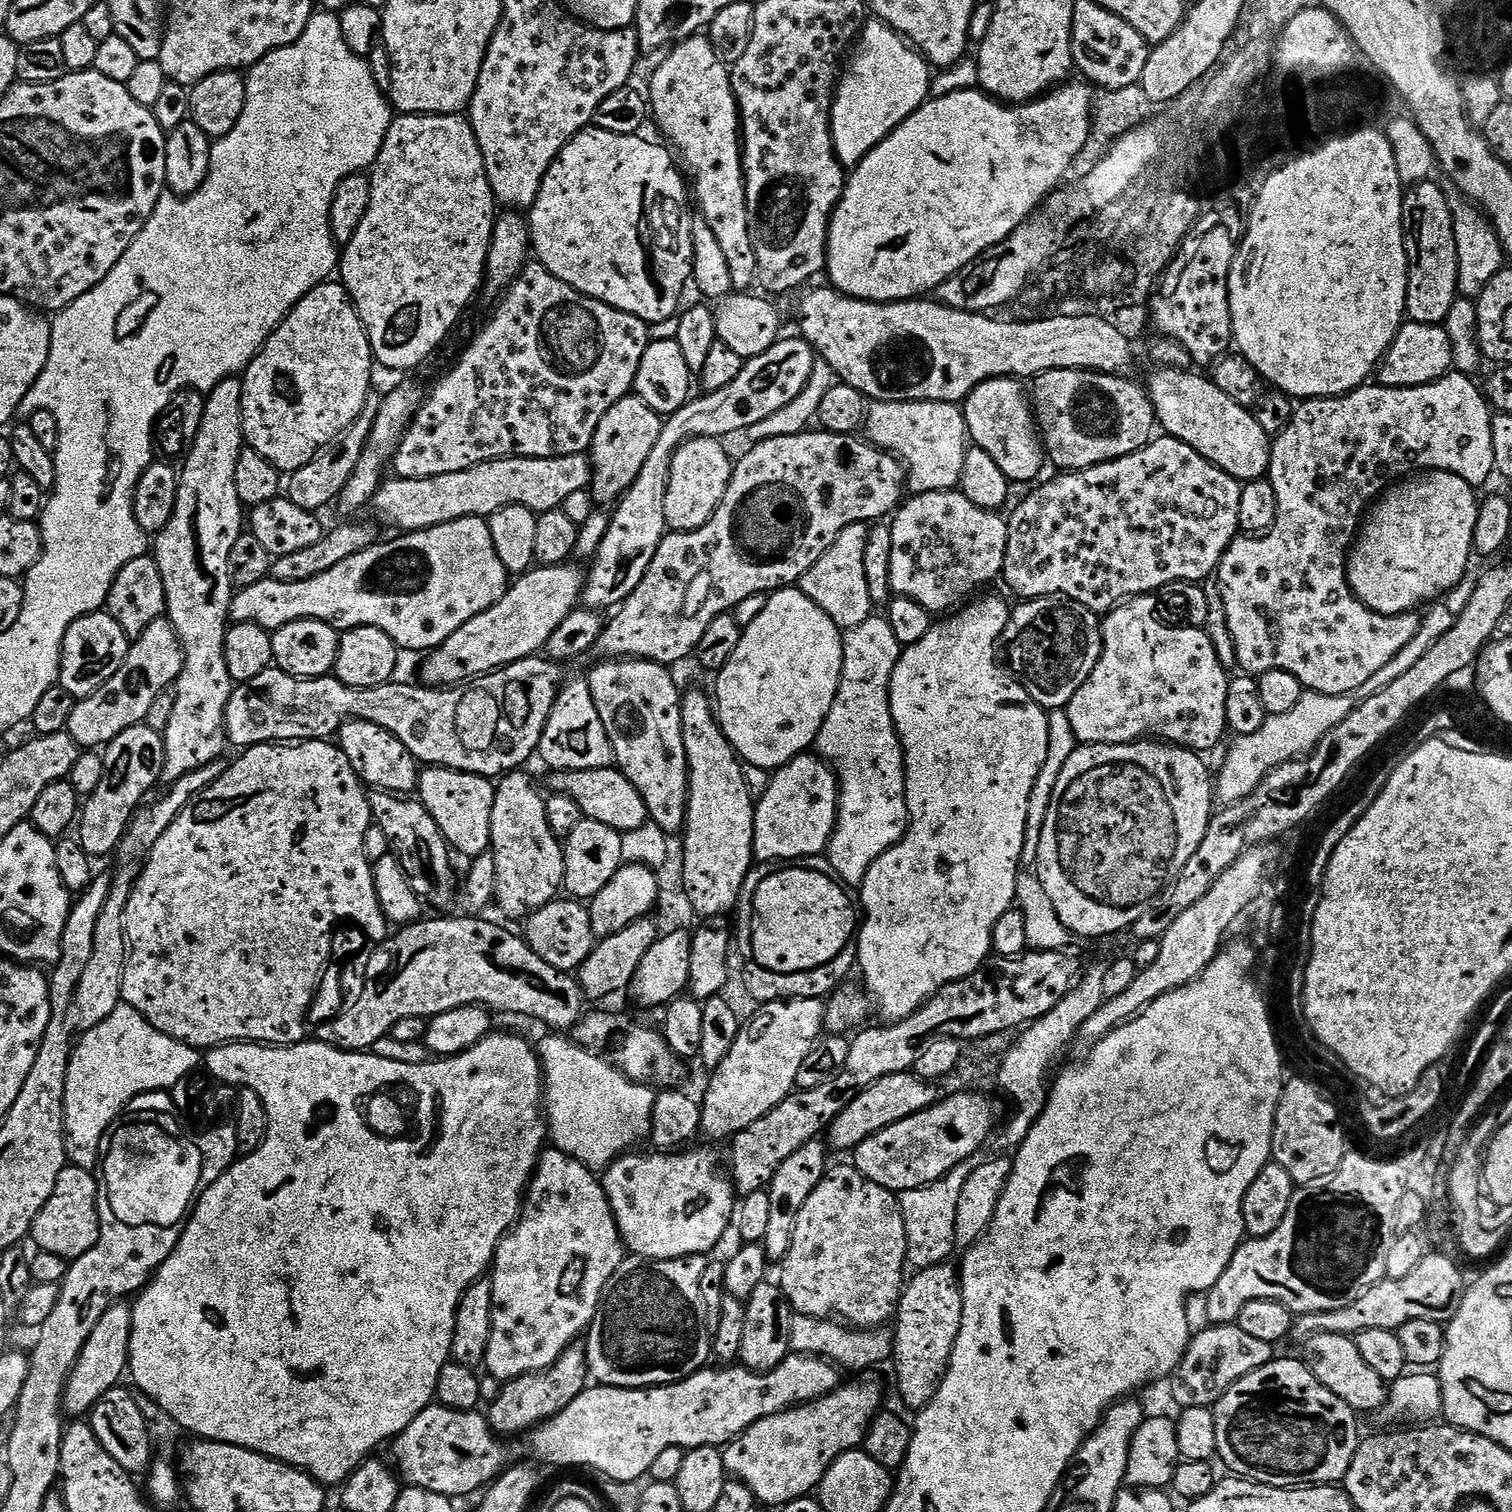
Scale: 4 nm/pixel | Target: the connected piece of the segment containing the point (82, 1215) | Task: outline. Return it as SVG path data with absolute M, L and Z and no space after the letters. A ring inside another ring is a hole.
M66 1166L54 1182L54 1194L46 1198L46 1206L38 1210L32 1223L30 1240L42 1252L58 1254L58 1258L69 1262L82 1258L100 1237L100 1197L101 1185L92 1177L93 1173L86 1168Z

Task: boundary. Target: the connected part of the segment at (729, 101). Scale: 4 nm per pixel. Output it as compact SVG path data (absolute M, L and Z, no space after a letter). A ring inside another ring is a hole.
M704 34L681 40L664 58L653 70L652 81L646 87L651 119L654 124L656 120L665 136L663 139L672 140L671 147L678 156L680 151L679 159L690 181L695 203L696 200L700 203L699 215L706 226L714 230L714 238L718 238L718 246L730 265L733 289L737 293L747 293L756 284L758 258L748 229L740 110L732 92L729 65L714 54L714 46L710 46Z

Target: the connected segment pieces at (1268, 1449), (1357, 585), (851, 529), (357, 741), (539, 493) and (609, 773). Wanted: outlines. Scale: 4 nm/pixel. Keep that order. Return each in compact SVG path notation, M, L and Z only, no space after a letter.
M1273 1358L1266 1366L1246 1374L1246 1378L1238 1378L1238 1382L1234 1382L1234 1386L1230 1386L1230 1390L1226 1390L1226 1394L1222 1394L1222 1398L1214 1405L1216 1450L1219 1459L1224 1459L1225 1466L1232 1471L1229 1473L1233 1477L1255 1480L1257 1484L1269 1484L1275 1488L1299 1488L1309 1484L1339 1485L1343 1481L1344 1475L1350 1470L1350 1462L1362 1439L1362 1431L1360 1432L1359 1426L1356 1425L1356 1420L1358 1420L1357 1413L1353 1412L1350 1406L1346 1406L1346 1402L1342 1402L1342 1398L1338 1398L1338 1394L1330 1394L1330 1390L1326 1390L1326 1386L1322 1386L1322 1382L1318 1382L1318 1378L1314 1378L1312 1371L1304 1365L1303 1359L1280 1360L1280 1358Z
M1431 470L1421 471L1391 485L1371 505L1351 545L1346 575L1353 595L1379 616L1403 616L1419 604L1439 601L1443 592L1450 591L1463 578L1468 559L1473 559L1474 522L1478 522L1480 509L1476 492L1477 489L1458 478L1458 474Z
M867 523L846 526L846 530L842 530L842 534L834 538L834 546L830 546L830 550L826 550L826 554L822 554L822 558L818 558L818 562L814 562L814 566L810 566L810 570L806 570L804 577L798 581L798 587L806 594L806 598L813 600L841 630L847 630L866 622L866 618L874 612L870 586L866 586L865 554L869 531Z
M359 718L345 720L338 733L338 746L346 754L356 775L369 789L393 794L412 794L417 791L421 765L410 754L410 750L406 750L406 746L402 746L402 742L390 734L390 730Z
M587 455L518 456L491 460L454 474L434 478L385 479L374 497L374 509L388 524L405 533L422 532L467 516L493 516L506 506L526 506L537 514L563 509L570 494L587 489L592 483L592 466Z
M595 768L594 770L578 770L577 772L557 771L552 780L553 793L569 796L578 802L585 820L602 822L602 826L610 826L615 832L625 833L637 830L648 822L646 802L642 802L642 794L634 790L632 783L620 773L620 769Z

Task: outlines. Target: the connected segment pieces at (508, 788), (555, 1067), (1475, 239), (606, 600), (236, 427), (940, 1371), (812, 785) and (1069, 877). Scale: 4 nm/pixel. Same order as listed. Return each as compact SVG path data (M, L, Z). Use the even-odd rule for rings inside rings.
M527 771L509 772L496 784L494 814L490 818L492 847L490 854L496 867L495 903L512 920L527 921L532 913L542 910L549 902L561 895L564 886L564 845L550 830L546 820L546 796L536 789L536 784L527 776Z
M548 1034L538 1044L538 1055L544 1074L544 1102L546 1132L551 1143L567 1156L572 1156L593 1170L607 1170L615 1160L625 1155L640 1139L652 1131L652 1113L658 1099L657 1093L647 1084L635 1084L613 1064L595 1051L579 1047L560 1034Z
M1457 203L1452 210L1452 221L1454 222L1454 238L1456 239L1456 249L1458 250L1458 292L1460 297L1450 308L1447 318L1443 322L1443 327L1447 330L1447 337L1450 338L1452 350L1453 369L1464 375L1475 375L1476 370L1482 361L1480 344L1477 342L1477 310L1475 303L1464 296L1479 298L1482 290L1498 274L1501 268L1505 267L1506 257L1504 248L1500 245L1500 240L1496 236L1496 231L1488 223L1487 216L1477 210L1471 203Z
M780 338L765 353L745 359L742 374L738 374L730 386L722 386L722 390L717 392L697 395L686 406L682 406L682 410L664 420L664 430L658 442L654 442L654 450L650 450L650 458L646 458L646 466L642 466L642 474L638 474L638 478L615 505L616 513L607 523L608 533L602 538L601 546L591 561L592 569L587 569L582 593L583 607L589 610L612 610L630 598L634 590L638 590L658 546L669 531L666 522L666 486L670 478L672 456L679 451L681 444L703 436L725 438L735 432L747 433L748 428L777 414L802 393L818 357L806 341L795 339Z
M227 376L218 382L207 393L202 414L202 426L198 426L198 438L194 438L194 446L188 455L183 457L184 469L179 469L180 485L178 498L174 506L174 518L161 532L154 536L154 555L158 568L162 570L162 580L166 586L168 599L167 619L171 620L184 645L184 669L177 678L174 691L174 714L170 714L170 723L162 733L164 738L164 775L165 785L170 785L182 774L190 774L210 762L221 759L225 755L224 748L228 744L228 732L224 728L226 706L232 697L234 682L230 678L230 670L226 670L224 657L224 634L230 627L230 613L234 589L230 578L230 550L234 550L234 542L246 528L246 508L238 496L235 485L235 471L239 456L245 450L244 419L242 418L242 386L243 379Z
M951 1263L919 1269L916 1277L905 1283L896 1306L891 1325L892 1358L890 1369L896 1375L896 1392L900 1400L911 1410L925 1408L938 1394L948 1363L954 1350L954 1342L962 1326L962 1290L960 1273Z
M816 754L795 756L788 764L771 773L768 788L755 801L754 846L752 855L757 861L776 860L779 862L800 862L808 856L827 853L836 828L836 809L838 807L838 785L836 774Z
M1133 742L1130 744L1085 744L1077 747L1074 754L1062 766L1062 774L1058 774L1058 782L1054 786L1054 794L1050 798L1050 806L1046 810L1046 822L1042 826L1042 838L1038 846L1038 858L1034 865L1036 876L1042 882L1042 890L1048 903L1054 906L1060 921L1066 925L1069 933L1080 936L1112 936L1123 928L1131 929L1141 912L1175 880L1176 875L1190 862L1194 850L1202 842L1206 834L1208 821L1214 815L1214 780L1210 769L1197 753L1167 742Z

